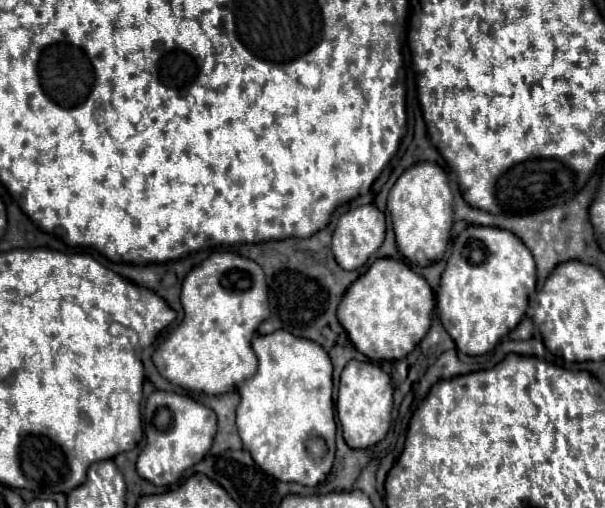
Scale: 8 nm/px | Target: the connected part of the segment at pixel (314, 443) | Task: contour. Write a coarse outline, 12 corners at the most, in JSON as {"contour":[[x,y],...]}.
{"contour":[[283,329],[253,339],[243,449],[315,487],[335,455],[333,365]]}

